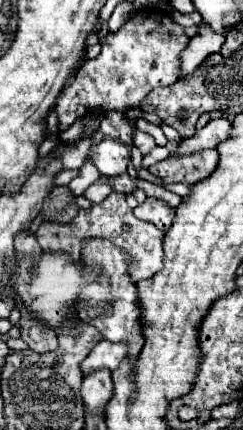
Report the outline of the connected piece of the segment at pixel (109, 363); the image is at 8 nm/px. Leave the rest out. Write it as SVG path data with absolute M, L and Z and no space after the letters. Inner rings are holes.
M101 341L93 347L93 351L85 357L81 363L81 371L85 375L93 373L95 369L107 367L111 371L117 369L121 359L127 355L127 343L111 343L111 341Z

